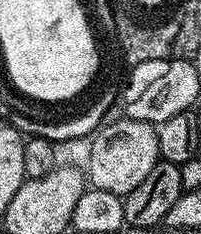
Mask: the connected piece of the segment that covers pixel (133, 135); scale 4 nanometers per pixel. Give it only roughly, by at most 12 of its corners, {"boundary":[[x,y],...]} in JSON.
{"boundary":[[121,119],[91,139],[86,176],[127,196],[159,162],[153,123]]}

